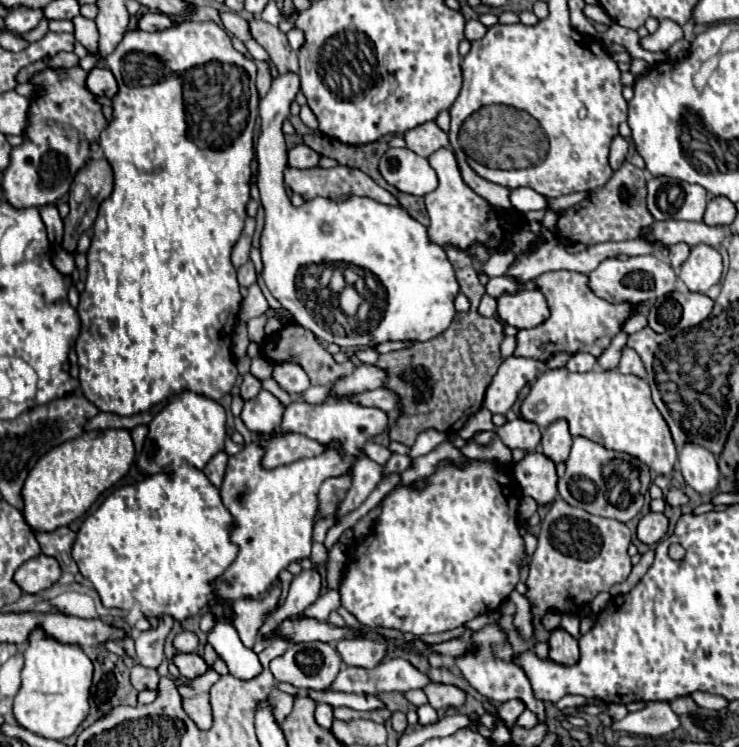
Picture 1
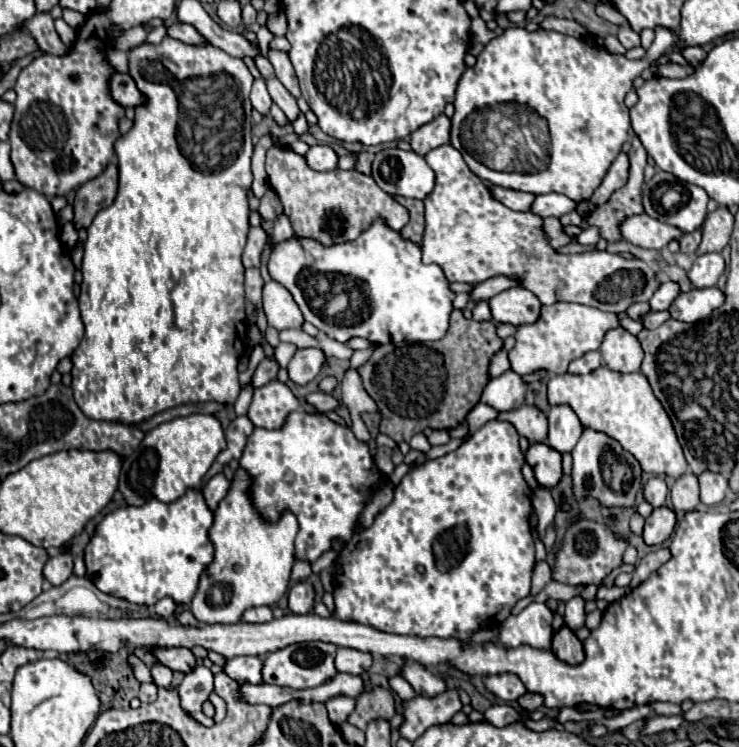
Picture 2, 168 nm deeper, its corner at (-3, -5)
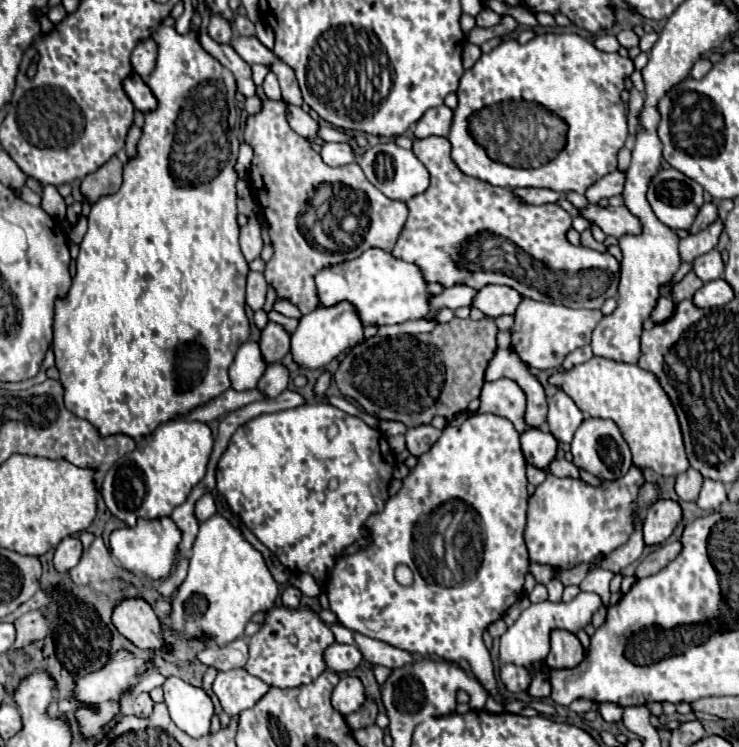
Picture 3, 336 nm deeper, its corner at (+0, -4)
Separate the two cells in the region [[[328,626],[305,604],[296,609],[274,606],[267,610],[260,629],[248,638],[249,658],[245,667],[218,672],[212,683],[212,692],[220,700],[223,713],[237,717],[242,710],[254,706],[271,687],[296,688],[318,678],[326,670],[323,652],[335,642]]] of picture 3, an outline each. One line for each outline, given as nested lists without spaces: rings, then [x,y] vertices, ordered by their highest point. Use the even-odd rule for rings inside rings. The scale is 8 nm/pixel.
[[[305,604],[296,609],[285,606],[270,608],[265,612],[260,629],[248,638],[246,672],[260,678],[268,686],[280,689],[296,688],[314,681],[326,670],[324,650],[335,642],[334,634],[328,626],[319,614]]]
[[[245,667],[218,672],[212,692],[220,700],[223,713],[237,717],[242,710],[254,706],[271,686],[246,672]]]

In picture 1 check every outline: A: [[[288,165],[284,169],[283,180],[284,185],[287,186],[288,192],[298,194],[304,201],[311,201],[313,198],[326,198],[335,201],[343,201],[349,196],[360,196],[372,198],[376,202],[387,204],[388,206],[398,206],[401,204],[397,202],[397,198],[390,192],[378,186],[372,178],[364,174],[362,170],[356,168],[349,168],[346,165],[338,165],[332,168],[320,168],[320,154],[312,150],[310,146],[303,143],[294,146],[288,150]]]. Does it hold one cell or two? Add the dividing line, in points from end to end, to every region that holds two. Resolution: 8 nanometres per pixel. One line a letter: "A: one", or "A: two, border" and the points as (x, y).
A: two, border (287, 166), (301, 168), (317, 166)

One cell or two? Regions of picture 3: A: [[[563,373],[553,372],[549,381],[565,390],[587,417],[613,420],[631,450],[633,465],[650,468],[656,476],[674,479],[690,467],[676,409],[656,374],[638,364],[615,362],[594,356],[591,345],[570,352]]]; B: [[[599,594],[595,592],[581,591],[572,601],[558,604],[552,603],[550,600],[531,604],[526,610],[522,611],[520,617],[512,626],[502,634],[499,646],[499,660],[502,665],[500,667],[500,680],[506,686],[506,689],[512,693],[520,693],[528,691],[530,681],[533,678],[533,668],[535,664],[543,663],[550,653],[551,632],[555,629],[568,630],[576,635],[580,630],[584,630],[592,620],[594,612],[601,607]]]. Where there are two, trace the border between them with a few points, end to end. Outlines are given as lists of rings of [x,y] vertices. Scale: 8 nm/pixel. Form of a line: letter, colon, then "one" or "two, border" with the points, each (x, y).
A: two, border (593, 357), (579, 364), (565, 371)
B: two, border (502, 664), (512, 663), (528, 667), (531, 670)

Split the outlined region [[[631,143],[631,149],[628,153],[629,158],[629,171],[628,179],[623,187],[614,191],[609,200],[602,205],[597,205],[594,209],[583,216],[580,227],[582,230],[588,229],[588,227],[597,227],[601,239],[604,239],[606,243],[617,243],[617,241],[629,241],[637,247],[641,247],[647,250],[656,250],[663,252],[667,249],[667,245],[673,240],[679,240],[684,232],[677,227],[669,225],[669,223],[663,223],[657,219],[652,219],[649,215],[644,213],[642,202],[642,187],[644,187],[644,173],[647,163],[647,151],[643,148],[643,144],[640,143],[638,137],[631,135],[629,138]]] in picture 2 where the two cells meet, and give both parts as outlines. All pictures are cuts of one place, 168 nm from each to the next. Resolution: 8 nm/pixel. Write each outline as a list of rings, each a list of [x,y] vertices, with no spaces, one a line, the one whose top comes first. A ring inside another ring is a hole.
[[[631,135],[629,138],[631,143],[631,149],[628,153],[629,158],[629,171],[628,179],[623,187],[614,191],[609,200],[602,205],[597,205],[594,209],[583,216],[580,227],[582,230],[588,229],[588,227],[597,227],[601,239],[604,239],[606,243],[617,243],[617,241],[623,241],[621,235],[621,227],[626,219],[630,219],[635,215],[642,215],[644,213],[643,202],[642,202],[642,187],[644,187],[644,173],[645,166],[647,163],[647,151],[643,148],[643,144],[640,143],[638,137]]]
[[[635,215],[626,219],[621,227],[623,240],[647,250],[663,252],[673,240],[679,240],[684,232],[677,227],[652,219],[649,215]]]

